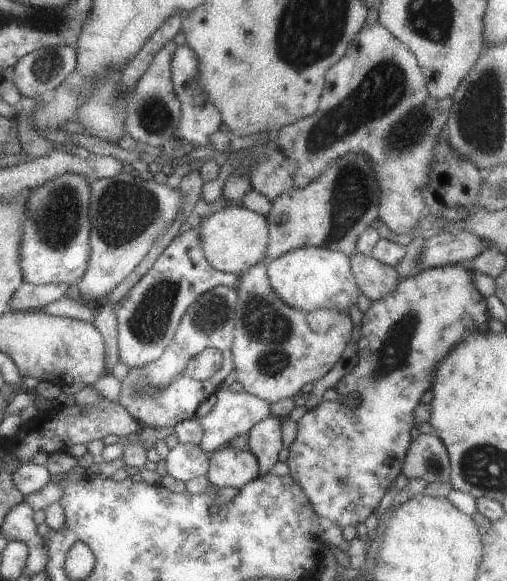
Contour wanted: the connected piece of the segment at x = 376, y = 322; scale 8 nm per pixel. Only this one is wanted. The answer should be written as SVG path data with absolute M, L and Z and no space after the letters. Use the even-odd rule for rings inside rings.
M459 264L422 270L420 273L413 275L413 277L409 276L399 281L397 287L395 287L389 295L385 295L385 297L381 297L381 299L377 299L377 301L371 301L367 311L363 314L360 326L361 333L359 339L356 341L357 362L353 368L347 374L343 375L332 387L339 395L359 395L359 397L361 397L361 403L359 403L356 409L348 409L345 405L342 405L337 398L333 401L318 400L311 402L307 406L307 410L303 416L298 418L295 422L297 425L295 438L288 448L287 460L285 461L288 467L288 475L300 485L300 490L308 499L311 509L314 509L314 512L320 518L329 521L329 523L337 524L341 528L348 525L357 526L359 522L363 522L373 509L377 509L379 500L383 497L383 493L385 493L389 484L401 473L401 464L405 452L407 451L407 446L412 440L409 430L415 425L414 409L420 402L423 392L430 389L434 380L436 367L466 336L469 336L470 333L485 332L488 327L486 299L481 297L479 291L473 287L473 275L474 273L469 271L469 269L465 269Z

